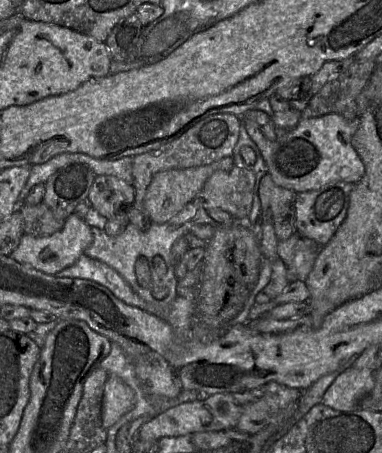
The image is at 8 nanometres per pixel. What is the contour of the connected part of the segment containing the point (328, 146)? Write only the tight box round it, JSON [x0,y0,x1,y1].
[243,113,365,194]

